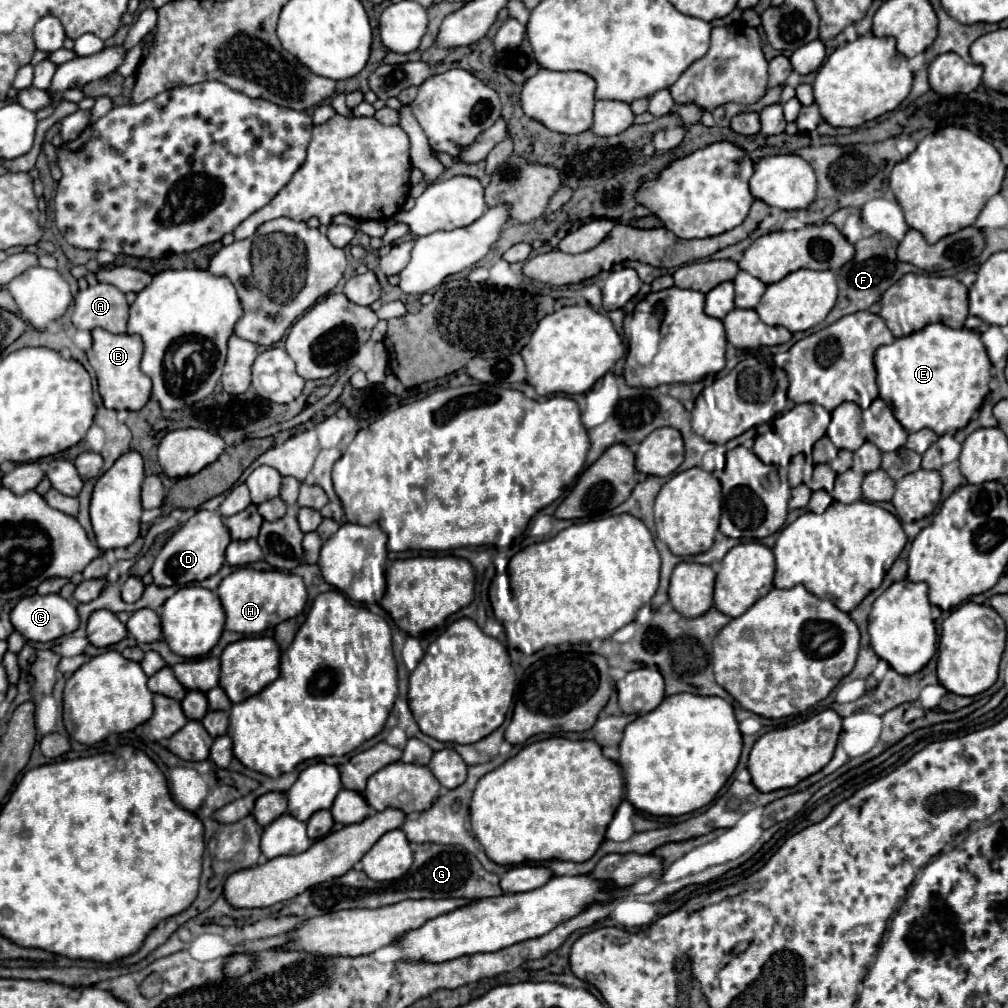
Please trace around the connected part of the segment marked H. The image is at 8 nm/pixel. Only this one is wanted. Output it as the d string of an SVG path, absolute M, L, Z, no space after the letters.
M238 568L220 582L218 598L226 612L226 630L240 634L262 634L268 628L274 628L304 610L306 586L298 574L284 574L276 570L256 572L250 568Z

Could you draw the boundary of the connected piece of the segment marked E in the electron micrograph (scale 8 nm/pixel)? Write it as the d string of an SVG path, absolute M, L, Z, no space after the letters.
M928 324L920 332L896 338L892 344L880 346L874 354L874 364L878 374L876 382L880 388L880 398L886 400L886 404L890 404L896 420L908 432L918 432L922 428L928 428L938 436L968 426L972 414L980 408L982 400L988 394L990 366L992 366L986 348L980 340L980 334L976 330L968 330L968 328L954 330L944 324Z

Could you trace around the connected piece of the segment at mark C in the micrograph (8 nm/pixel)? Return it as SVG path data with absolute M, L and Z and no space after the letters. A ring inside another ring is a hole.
M60 594L22 598L10 614L14 628L34 642L52 642L78 630L76 606Z

